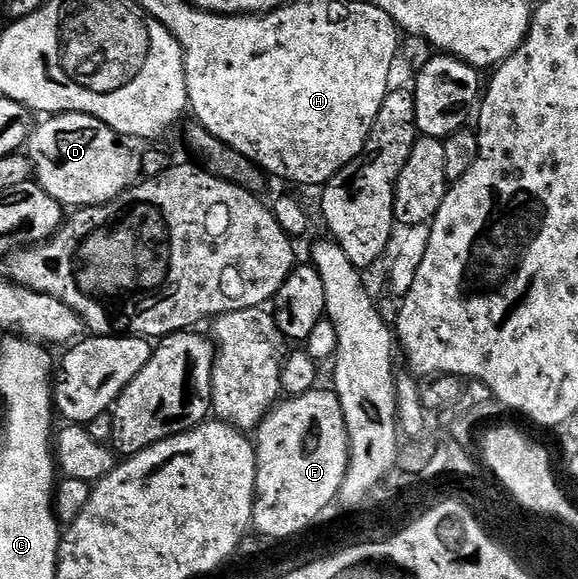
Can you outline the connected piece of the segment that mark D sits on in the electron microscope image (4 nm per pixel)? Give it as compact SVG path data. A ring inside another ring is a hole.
M66 113L54 115L38 122L33 135L28 139L27 154L33 161L36 182L55 201L61 203L65 209L80 209L82 207L98 207L118 199L124 191L128 191L134 182L135 159L129 156L126 144L103 121L93 115L75 115Z

